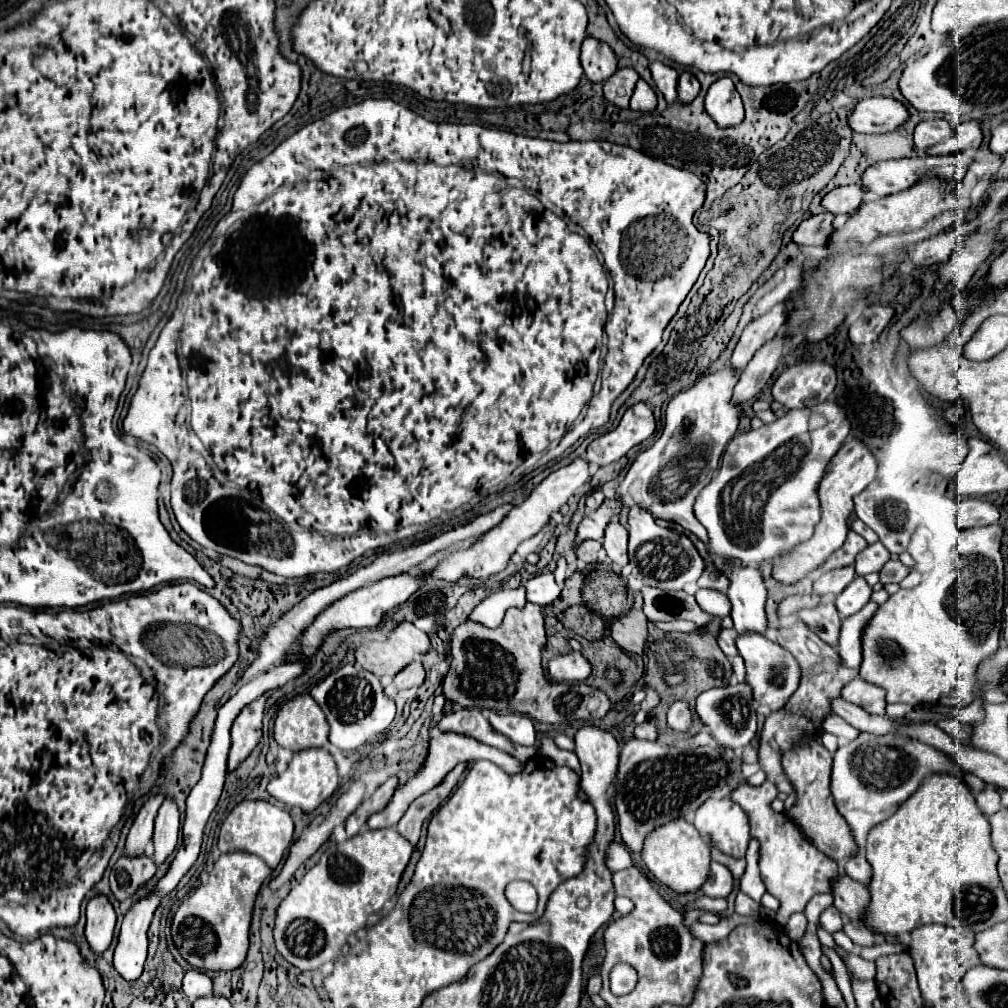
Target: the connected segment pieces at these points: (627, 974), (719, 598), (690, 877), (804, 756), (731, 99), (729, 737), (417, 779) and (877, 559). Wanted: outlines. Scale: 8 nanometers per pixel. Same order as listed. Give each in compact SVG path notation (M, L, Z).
M616 964L612 970L612 992L628 994L634 990L638 982L638 974L630 964Z
M700 588L696 594L696 602L698 606L712 614L712 616L718 616L718 618L724 618L730 614L730 600L726 594L718 592L718 590L706 590L706 588Z
M678 818L678 820L668 822L666 826L654 830L646 838L644 850L642 850L642 860L644 860L646 868L654 874L654 878L658 882L666 884L672 892L696 894L696 892L700 892L702 884L706 882L706 878L710 874L712 856L710 856L708 844L704 844L698 830L684 818Z
M808 740L800 748L794 748L784 754L782 758L784 772L788 780L792 782L798 804L788 810L788 818L800 828L800 832L826 856L830 856L836 862L844 862L846 858L854 856L858 846L854 844L854 836L850 832L850 826L846 820L838 814L834 806L834 798L830 792L830 772L832 772L832 754L820 744L820 740Z
M724 76L716 80L706 94L706 112L718 128L732 128L744 120L744 108L734 82Z
M746 682L736 686L710 688L702 692L696 700L696 712L722 746L742 750L756 734L756 710L752 702L752 688Z
M454 732L440 734L438 738L432 738L432 740L430 740L430 750L428 750L428 756L426 756L426 762L424 762L422 770L420 770L408 784L400 786L400 788L394 792L390 804L388 804L382 812L376 812L376 814L370 816L370 820L368 820L370 828L390 828L390 826L396 826L398 820L404 816L408 804L410 804L416 796L420 796L420 794L428 792L430 788L438 786L438 784L442 782L442 778L444 778L456 764L460 764L460 762L474 762L474 760L490 760L490 762L494 762L498 768L502 768L502 770L508 774L517 774L522 770L522 764L520 764L516 758L512 758L510 754L504 754L502 750L496 750L496 748L492 748L492 746L486 746L486 744L474 740L474 738L460 736L460 734L454 734Z
M874 542L856 556L854 568L858 576L866 576L870 572L880 572L888 560L890 560L890 552L882 546L882 542Z

